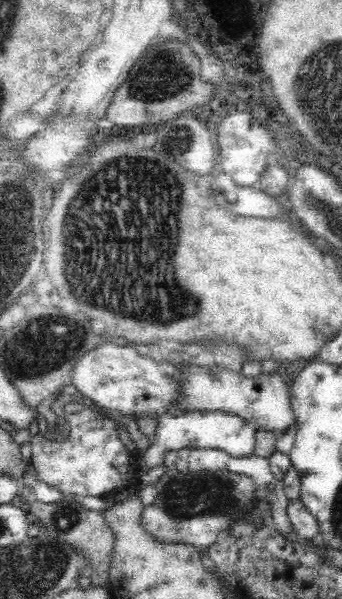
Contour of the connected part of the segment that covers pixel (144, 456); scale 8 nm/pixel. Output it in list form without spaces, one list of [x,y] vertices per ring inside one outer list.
[[[193,410],[173,416],[162,415],[154,431],[154,442],[146,450],[137,453],[137,467],[140,473],[148,472],[156,465],[163,464],[162,457],[166,451],[179,451],[185,448],[220,449],[233,458],[249,458],[255,449],[257,429],[253,423],[247,423],[241,417],[221,411]]]

